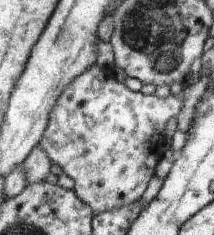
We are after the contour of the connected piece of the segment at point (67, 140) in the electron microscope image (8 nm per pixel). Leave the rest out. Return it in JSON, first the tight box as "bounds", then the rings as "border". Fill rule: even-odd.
{"bounds":[41,65,167,216],"border":[[[95,65],[77,77],[59,97],[50,114],[48,129],[41,146],[53,163],[58,164],[74,180],[73,189],[89,206],[95,216],[139,202],[155,178],[155,166],[159,162],[157,148],[165,144],[163,130],[167,122],[167,101],[156,94],[145,95],[129,90],[108,70]]]}

